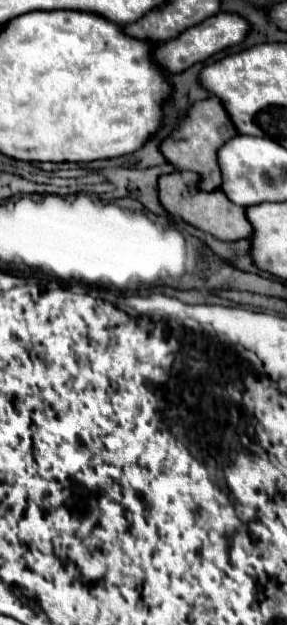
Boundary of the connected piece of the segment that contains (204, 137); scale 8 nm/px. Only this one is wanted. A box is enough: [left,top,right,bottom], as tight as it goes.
[160,96,238,192]

